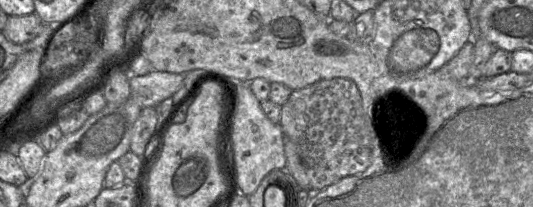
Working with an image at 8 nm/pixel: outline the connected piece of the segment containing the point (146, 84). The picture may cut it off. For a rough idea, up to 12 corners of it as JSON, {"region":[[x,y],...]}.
{"region":[[184,74],[130,76],[131,98],[156,107],[177,92]]}

